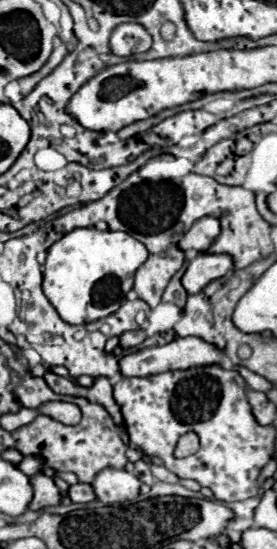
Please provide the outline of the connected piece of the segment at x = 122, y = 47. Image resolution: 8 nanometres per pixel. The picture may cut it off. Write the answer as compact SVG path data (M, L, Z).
M128 22L128 24L120 24L114 28L112 38L110 38L110 48L116 56L134 56L140 52L146 52L146 36L148 36L148 48L152 48L152 36L148 34L148 30L138 24L138 22Z

